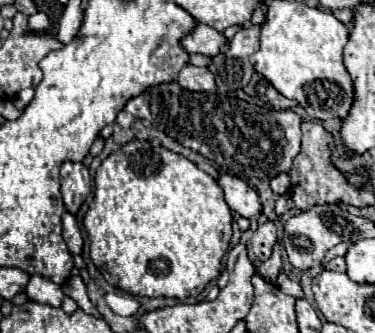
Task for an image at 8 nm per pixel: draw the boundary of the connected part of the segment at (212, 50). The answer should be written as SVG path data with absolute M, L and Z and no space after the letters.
M199 23L185 39L183 39L183 47L187 53L203 53L203 55L211 55L215 57L221 49L221 45L225 45L227 39L223 37L221 31Z

